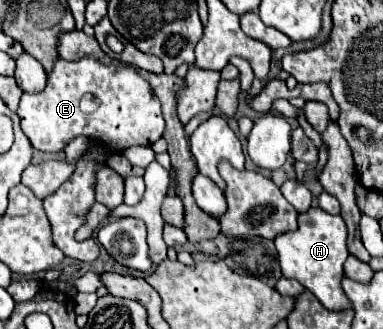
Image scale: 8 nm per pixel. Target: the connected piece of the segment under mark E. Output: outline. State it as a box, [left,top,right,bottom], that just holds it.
[16,56,164,152]

